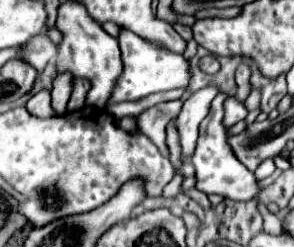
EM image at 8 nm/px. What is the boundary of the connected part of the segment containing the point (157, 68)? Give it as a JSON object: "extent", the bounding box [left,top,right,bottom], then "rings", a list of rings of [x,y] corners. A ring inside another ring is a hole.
{"extent":[108,37,192,103],"rings":[[[120,37],[120,39],[124,39],[124,45],[120,45],[123,71],[108,103],[136,101],[150,93],[188,87],[192,79],[192,67],[190,61],[186,61],[182,55],[164,53],[164,49],[148,45],[148,41],[138,41],[136,45],[130,45],[130,37]]]}

